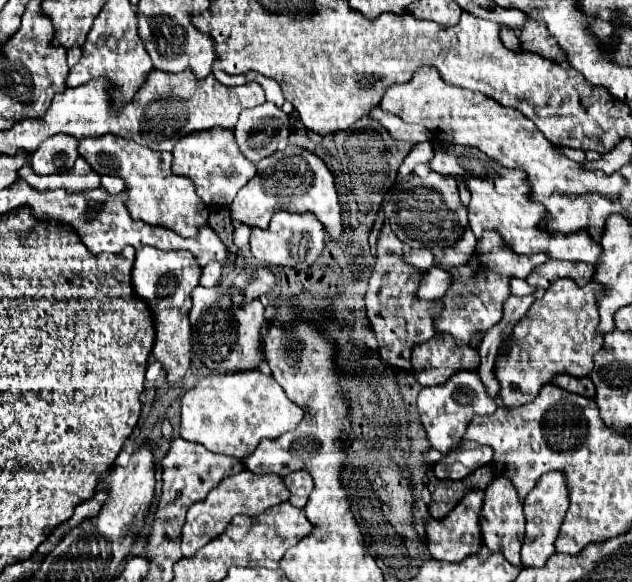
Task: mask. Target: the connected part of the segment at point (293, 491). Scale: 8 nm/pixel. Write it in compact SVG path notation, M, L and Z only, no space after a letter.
M292 472L288 476L284 476L284 484L290 490L290 504L294 504L296 508L304 508L310 492L312 492L312 478L308 472Z

